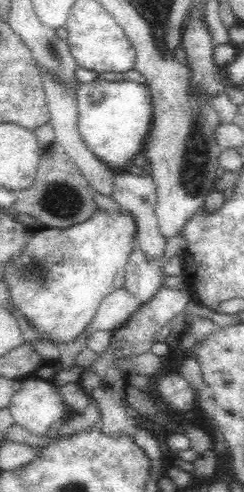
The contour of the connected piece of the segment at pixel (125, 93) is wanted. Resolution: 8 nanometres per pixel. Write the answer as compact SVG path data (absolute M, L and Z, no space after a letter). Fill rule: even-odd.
M95 79L76 90L79 134L83 142L111 170L133 170L132 156L142 152L151 132L153 100L146 84Z

